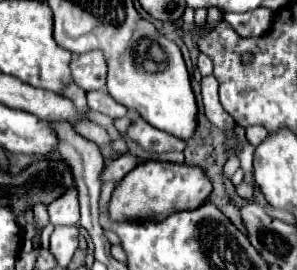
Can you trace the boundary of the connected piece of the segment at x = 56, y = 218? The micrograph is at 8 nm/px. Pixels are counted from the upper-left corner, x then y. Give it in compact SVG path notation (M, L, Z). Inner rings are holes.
M72 186L70 192L60 196L58 200L54 200L54 204L48 206L48 214L50 214L52 226L74 226L80 220L76 186Z

